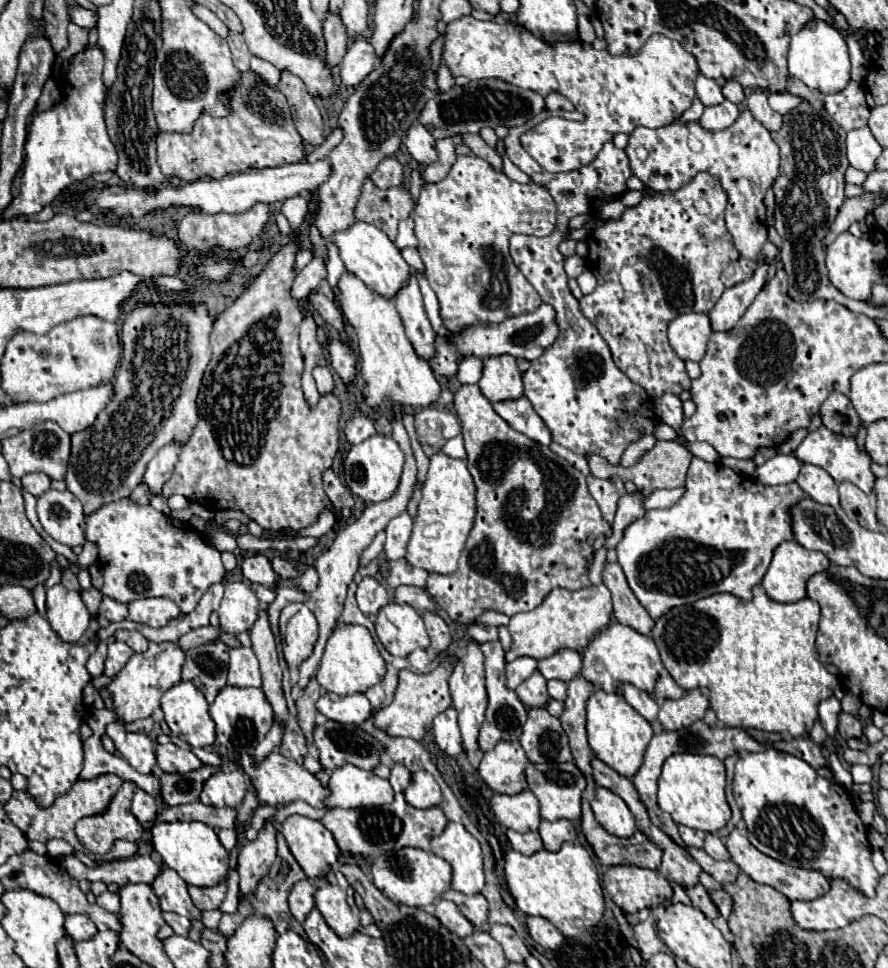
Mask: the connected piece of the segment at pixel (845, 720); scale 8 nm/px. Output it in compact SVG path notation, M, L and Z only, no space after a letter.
M841 712L839 714L839 734L847 740L847 738L861 738L863 736L863 726L859 722L857 716Z

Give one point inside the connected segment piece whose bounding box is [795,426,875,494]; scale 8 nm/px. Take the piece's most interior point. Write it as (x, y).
(839, 456)

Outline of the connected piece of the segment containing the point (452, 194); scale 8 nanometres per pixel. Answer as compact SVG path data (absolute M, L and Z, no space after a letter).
M459 156L447 178L423 184L419 202L413 210L413 220L418 238L417 250L425 264L427 280L439 298L443 324L449 330L463 332L471 326L499 324L511 318L513 310L519 310L519 306L527 304L527 300L539 300L535 288L513 264L507 246L513 234L531 234L537 238L553 234L557 222L557 206L543 186L517 184L503 172L495 172L479 156Z

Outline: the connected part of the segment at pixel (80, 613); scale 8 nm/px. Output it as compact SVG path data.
M57 584L53 588L47 588L47 620L59 634L59 638L63 638L65 642L79 642L89 628L89 610L83 604L79 592L67 590L63 584Z

